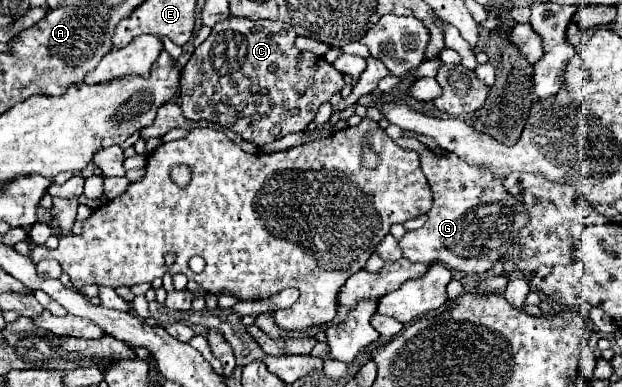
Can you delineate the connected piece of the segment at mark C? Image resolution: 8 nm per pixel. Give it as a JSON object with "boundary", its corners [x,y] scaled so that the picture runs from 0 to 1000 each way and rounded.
{"boundary":[[[368,41],[342,67],[339,93],[314,124],[288,207],[288,269],[294,300],[304,310],[333,310],[387,346],[394,362],[420,377],[449,362],[468,341],[487,341],[503,315],[516,269],[529,264],[551,222],[551,191],[545,191],[523,150],[481,129],[474,119],[477,83],[455,57],[439,52],[397,52]]]}

